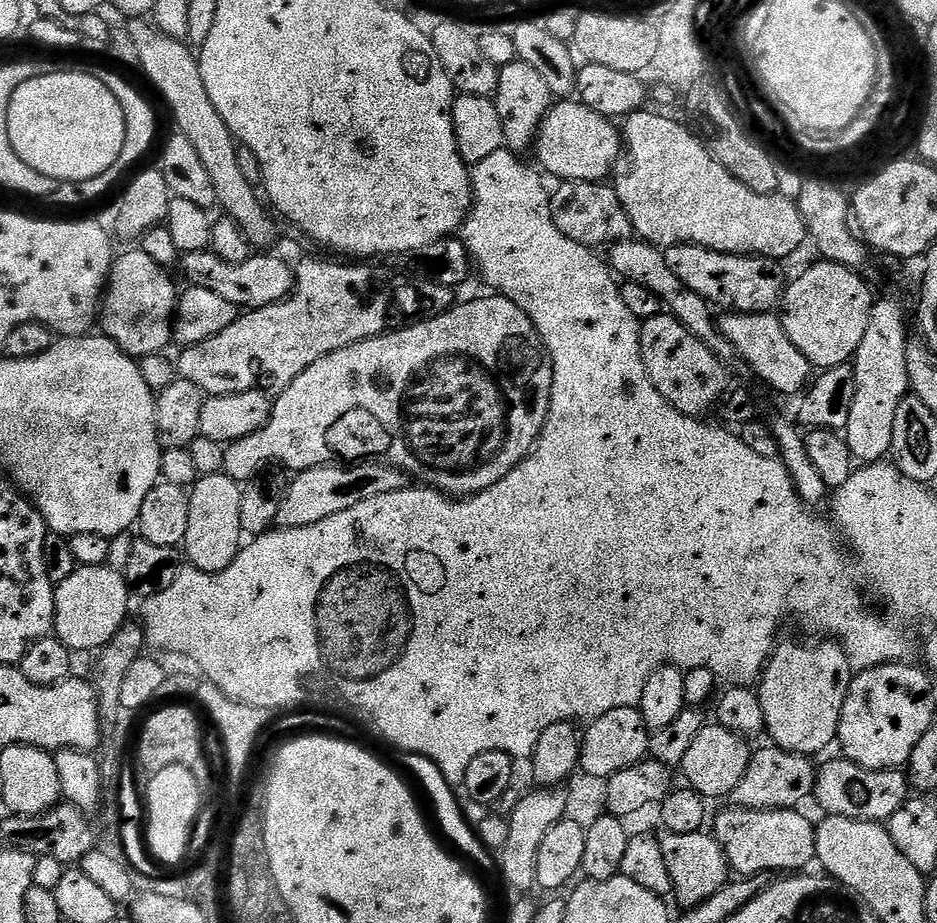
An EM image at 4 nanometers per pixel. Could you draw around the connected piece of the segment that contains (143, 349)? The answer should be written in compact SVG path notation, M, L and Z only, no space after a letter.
M141 250L115 257L98 312L98 324L103 335L114 341L127 356L143 358L158 355L165 351L168 343L173 343L172 326L176 319L178 287L168 276L169 269L163 268Z

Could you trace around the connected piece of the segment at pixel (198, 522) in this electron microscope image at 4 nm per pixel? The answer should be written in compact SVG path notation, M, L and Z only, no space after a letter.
M226 475L201 476L188 492L190 502L190 526L186 526L186 538L182 545L183 555L191 567L203 572L226 570L242 547L240 511L242 510L241 485Z

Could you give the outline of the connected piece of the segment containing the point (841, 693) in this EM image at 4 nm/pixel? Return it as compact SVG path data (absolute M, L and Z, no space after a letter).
M781 639L777 643L772 657L768 659L768 664L764 668L764 671L758 681L758 695L762 702L762 714L764 715L764 726L767 735L772 735L771 743L777 748L781 748L783 752L792 752L799 756L806 756L809 758L816 758L819 752L824 752L828 747L837 743L840 735L840 719L842 718L842 706L846 702L848 697L848 687L852 684L852 678L854 675L854 669L852 664L848 660L848 655L844 652L839 642L820 642L824 644L799 644L796 640L784 640Z

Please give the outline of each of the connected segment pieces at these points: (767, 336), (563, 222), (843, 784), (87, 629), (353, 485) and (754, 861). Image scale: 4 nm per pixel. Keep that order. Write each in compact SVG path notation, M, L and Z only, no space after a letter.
M733 312L719 317L718 327L731 342L737 357L748 363L748 368L768 388L784 396L799 397L807 389L814 376L808 359L790 342L784 329L783 319L772 312Z
M564 182L559 187L557 192L551 193L552 217L554 225L558 226L566 238L593 250L604 250L624 240L633 239L632 223L615 187L604 182Z
M843 758L828 760L819 765L816 774L816 786L814 789L814 801L821 808L824 816L836 816L840 820L857 820L858 822L870 822L871 824L884 824L896 811L910 799L910 781L903 771L895 768L886 770L866 770Z
M107 566L77 567L66 582L55 585L56 623L54 635L74 654L102 650L129 619L130 589L123 575Z
M356 462L351 466L325 466L308 468L289 483L288 493L278 512L276 524L281 529L309 528L342 510L350 510L363 500L373 500L382 494L402 492L409 487L409 477L397 468L379 462Z
M735 806L729 809L717 818L714 835L733 873L744 878L757 878L763 872L796 874L816 860L816 824L808 821L803 811L771 808L759 812Z

